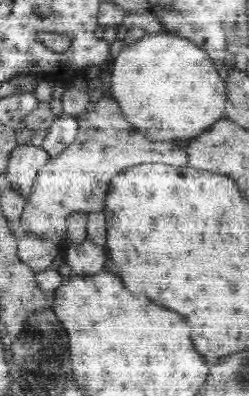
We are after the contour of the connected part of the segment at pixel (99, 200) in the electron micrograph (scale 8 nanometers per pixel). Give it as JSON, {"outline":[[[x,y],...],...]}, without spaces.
{"outline":[[[102,96],[90,102],[88,109],[76,118],[78,135],[72,145],[39,169],[33,192],[25,201],[24,213],[16,229],[17,235],[30,233],[60,245],[66,234],[66,219],[72,213],[105,212],[106,195],[118,173],[142,163],[188,164],[186,148],[178,146],[174,140],[159,142],[144,136],[122,116],[114,97]]]}

